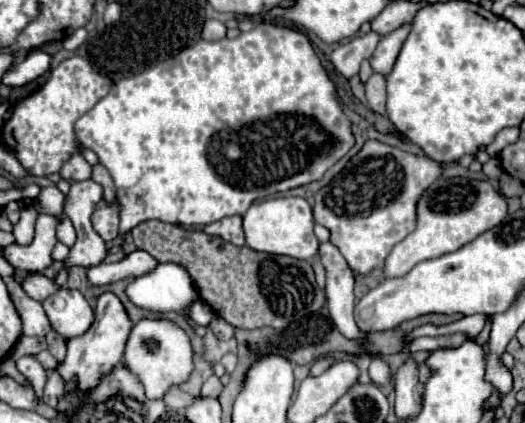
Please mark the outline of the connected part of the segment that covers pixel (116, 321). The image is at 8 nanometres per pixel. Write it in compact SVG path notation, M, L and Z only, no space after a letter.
M105 292L99 296L97 300L97 310L95 310L95 322L91 324L91 328L79 336L79 338L71 338L67 342L67 356L65 362L57 368L59 374L65 378L65 382L71 380L71 376L79 378L79 388L83 392L95 388L99 384L99 378L107 372L111 372L115 366L119 366L119 360L123 358L123 350L125 350L125 342L129 338L131 332L131 320L123 308L123 304L119 302L119 298L111 292Z

